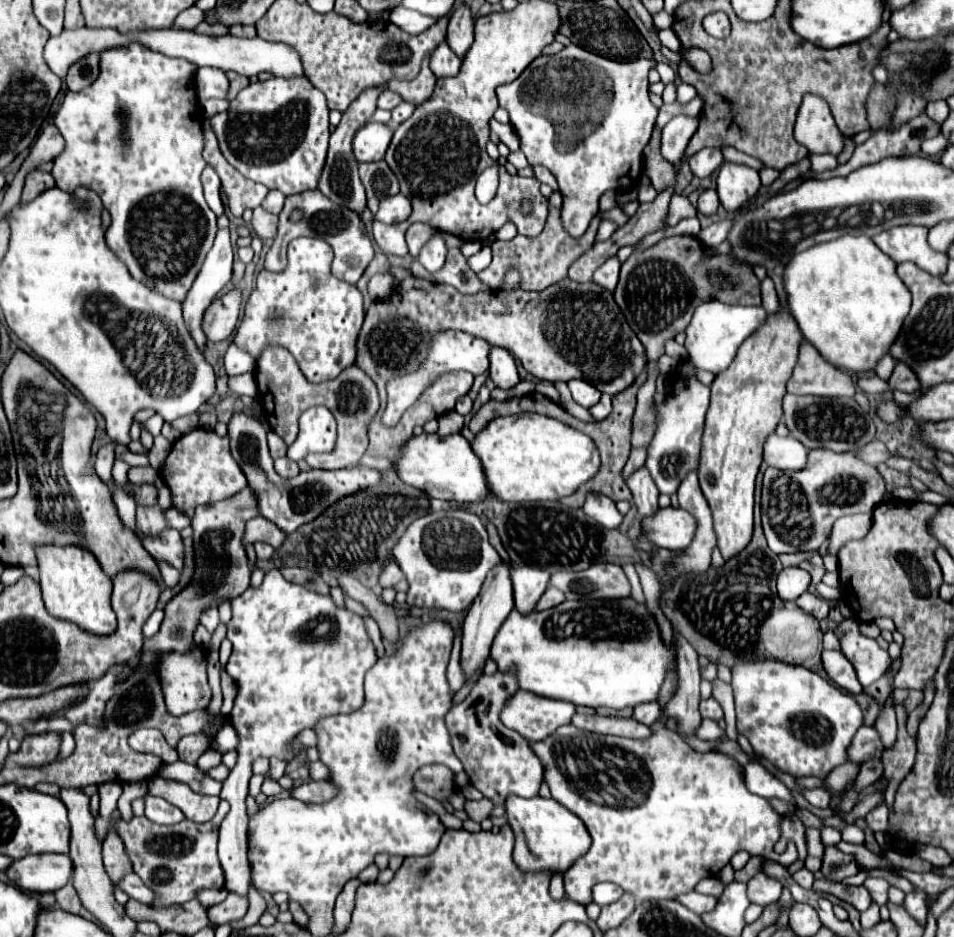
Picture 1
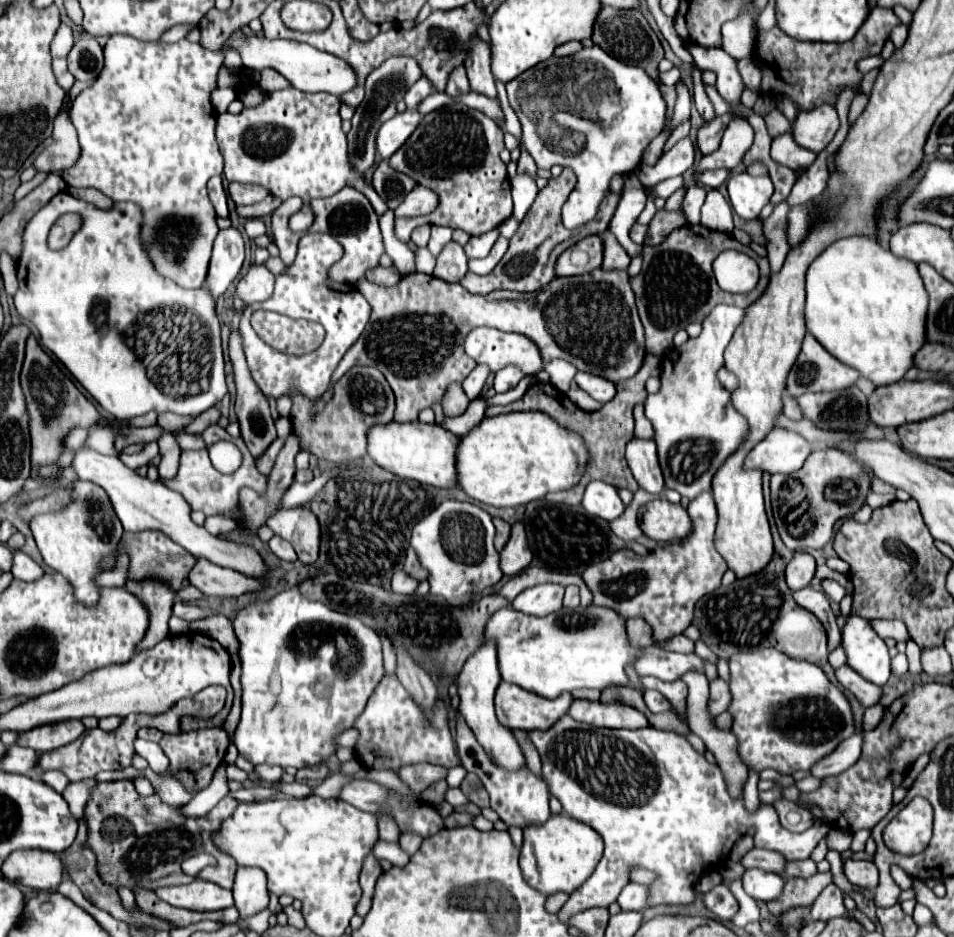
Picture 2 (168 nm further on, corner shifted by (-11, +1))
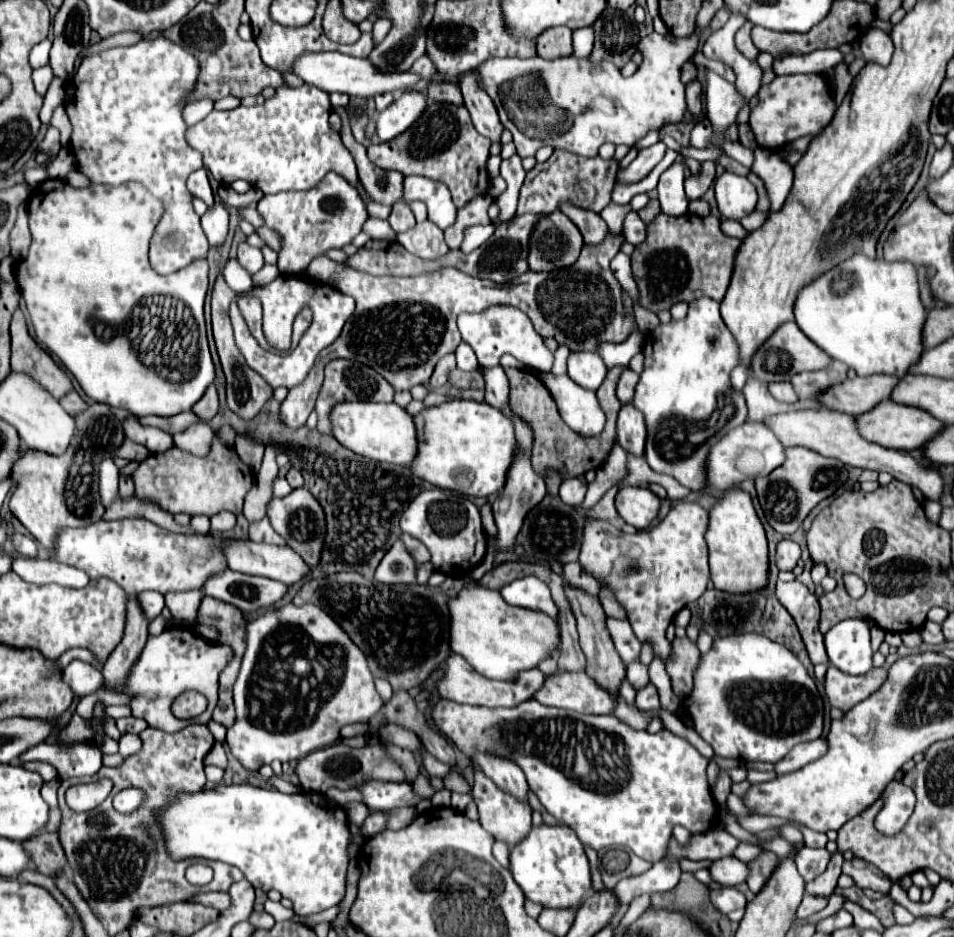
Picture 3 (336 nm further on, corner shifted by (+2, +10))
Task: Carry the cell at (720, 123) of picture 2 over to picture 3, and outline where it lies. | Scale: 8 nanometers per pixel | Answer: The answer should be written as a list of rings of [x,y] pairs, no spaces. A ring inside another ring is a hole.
[[[691,80],[687,84],[687,106],[689,106],[689,112],[693,116],[695,122],[701,122],[705,116],[703,116],[703,82],[701,80]]]

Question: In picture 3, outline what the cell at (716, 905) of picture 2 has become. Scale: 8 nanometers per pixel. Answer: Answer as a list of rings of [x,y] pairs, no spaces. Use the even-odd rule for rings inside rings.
[[[723,886],[723,888],[715,888],[710,893],[710,900],[717,910],[721,910],[723,914],[729,914],[731,910],[737,908],[745,908],[747,900],[745,894],[735,887]]]

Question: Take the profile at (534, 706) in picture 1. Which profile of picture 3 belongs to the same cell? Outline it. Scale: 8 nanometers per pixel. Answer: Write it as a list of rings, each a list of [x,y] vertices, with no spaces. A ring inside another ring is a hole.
[[[451,654],[449,660],[447,660],[447,668],[445,668],[443,676],[437,680],[437,692],[439,692],[441,698],[455,700],[457,704],[489,706],[489,708],[515,706],[515,704],[521,704],[523,700],[533,698],[533,694],[543,686],[543,680],[545,680],[545,676],[537,668],[519,672],[517,680],[513,680],[513,682],[507,682],[507,680],[487,680],[485,676],[479,676],[475,670],[471,670],[471,666],[459,654]]]

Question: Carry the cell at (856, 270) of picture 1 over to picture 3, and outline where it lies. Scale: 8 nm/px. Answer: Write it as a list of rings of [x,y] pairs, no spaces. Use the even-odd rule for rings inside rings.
[[[853,256],[851,260],[845,260],[839,268],[825,272],[819,280],[799,292],[799,302],[795,302],[795,320],[809,340],[813,340],[831,358],[853,368],[857,376],[905,376],[924,350],[926,309],[919,298],[917,270],[909,262],[891,264],[887,260],[871,260],[867,256]]]

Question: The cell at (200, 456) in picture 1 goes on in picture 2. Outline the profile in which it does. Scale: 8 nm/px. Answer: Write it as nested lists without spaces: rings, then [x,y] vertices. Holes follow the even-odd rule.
[[[210,425],[204,433],[202,433],[202,439],[206,439],[206,443],[218,443],[222,439],[226,441],[232,441],[244,455],[242,459],[242,465],[238,471],[234,471],[232,475],[224,475],[220,471],[216,471],[208,459],[208,451],[206,449],[198,449],[198,451],[182,451],[182,457],[180,457],[180,469],[178,469],[178,475],[168,481],[166,485],[174,491],[178,491],[186,501],[188,505],[192,507],[192,511],[202,511],[204,515],[226,515],[226,513],[232,513],[238,505],[238,491],[240,487],[252,487],[256,491],[264,491],[264,475],[256,469],[256,463],[252,461],[252,455],[248,453],[242,437],[230,437],[220,425]]]

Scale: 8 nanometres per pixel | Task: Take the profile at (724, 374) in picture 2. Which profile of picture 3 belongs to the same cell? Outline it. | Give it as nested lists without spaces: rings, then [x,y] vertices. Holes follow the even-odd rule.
[[[737,365],[730,375],[730,381],[734,390],[741,391],[748,379],[748,369],[745,365]]]

